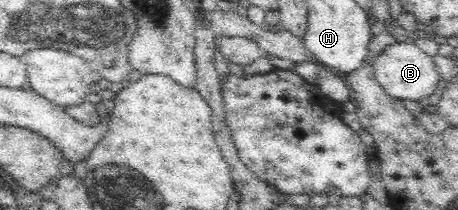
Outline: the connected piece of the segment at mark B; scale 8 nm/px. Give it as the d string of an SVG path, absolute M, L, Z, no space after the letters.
M395 43L389 45L374 59L372 68L378 84L383 91L399 101L410 100L419 102L431 96L440 81L432 56L421 51L414 43Z

